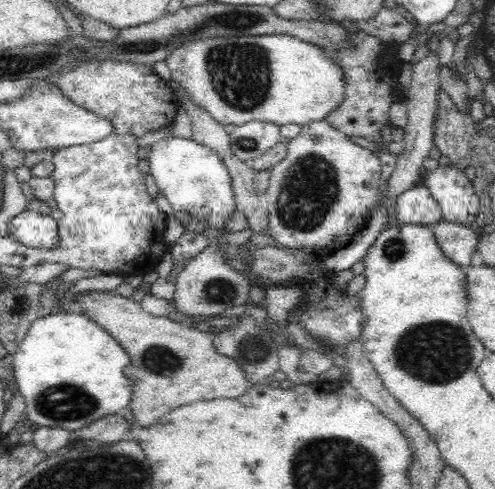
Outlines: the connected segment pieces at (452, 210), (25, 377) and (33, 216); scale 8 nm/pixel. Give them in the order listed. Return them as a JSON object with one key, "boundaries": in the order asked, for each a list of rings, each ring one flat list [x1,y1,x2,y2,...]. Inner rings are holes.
{"boundaries":[[[447,164,438,166,424,178,425,188,440,206,446,222,457,222,472,227,479,212,479,197,465,171]],[[76,312,50,314,36,319,26,330,20,346,13,352,13,369,19,386,19,392,25,399,25,411,28,420,38,426,58,426,75,431,99,418,116,415,128,408,132,393,133,380,124,374,131,358,124,347,108,334,86,313]],[[31,209,12,218,7,233,20,245,34,249,52,249,59,242,57,220]]]}

